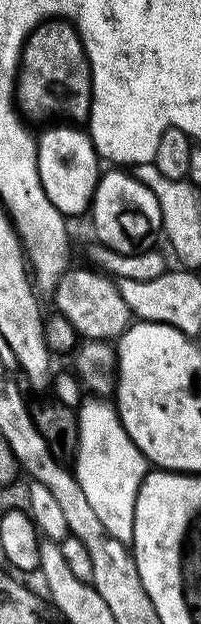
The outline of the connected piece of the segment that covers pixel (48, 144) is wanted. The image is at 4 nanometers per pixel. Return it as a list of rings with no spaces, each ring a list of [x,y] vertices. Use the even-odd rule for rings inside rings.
[[[61,122],[58,128],[49,128],[37,140],[37,156],[35,155],[35,180],[45,191],[49,199],[48,207],[61,213],[66,218],[77,216],[80,212],[88,213],[91,208],[93,192],[97,189],[99,157],[93,147],[93,139],[88,131]]]

